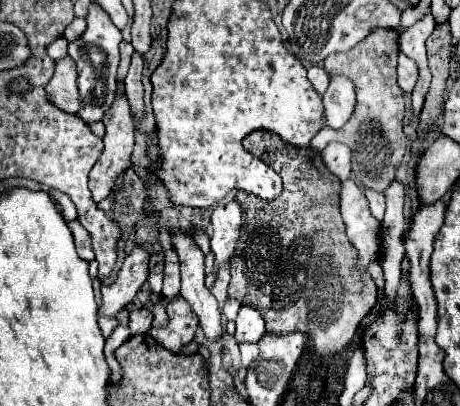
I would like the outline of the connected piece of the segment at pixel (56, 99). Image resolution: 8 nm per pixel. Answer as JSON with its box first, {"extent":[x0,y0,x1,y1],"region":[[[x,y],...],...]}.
{"extent":[45,57,83,113],"region":[[[67,57],[63,61],[57,61],[55,75],[45,85],[45,91],[51,97],[51,101],[59,109],[63,109],[67,113],[79,113],[81,107],[83,107],[83,103],[79,99],[79,91],[77,91],[75,77],[77,77],[75,63],[71,61],[71,57]]]}

